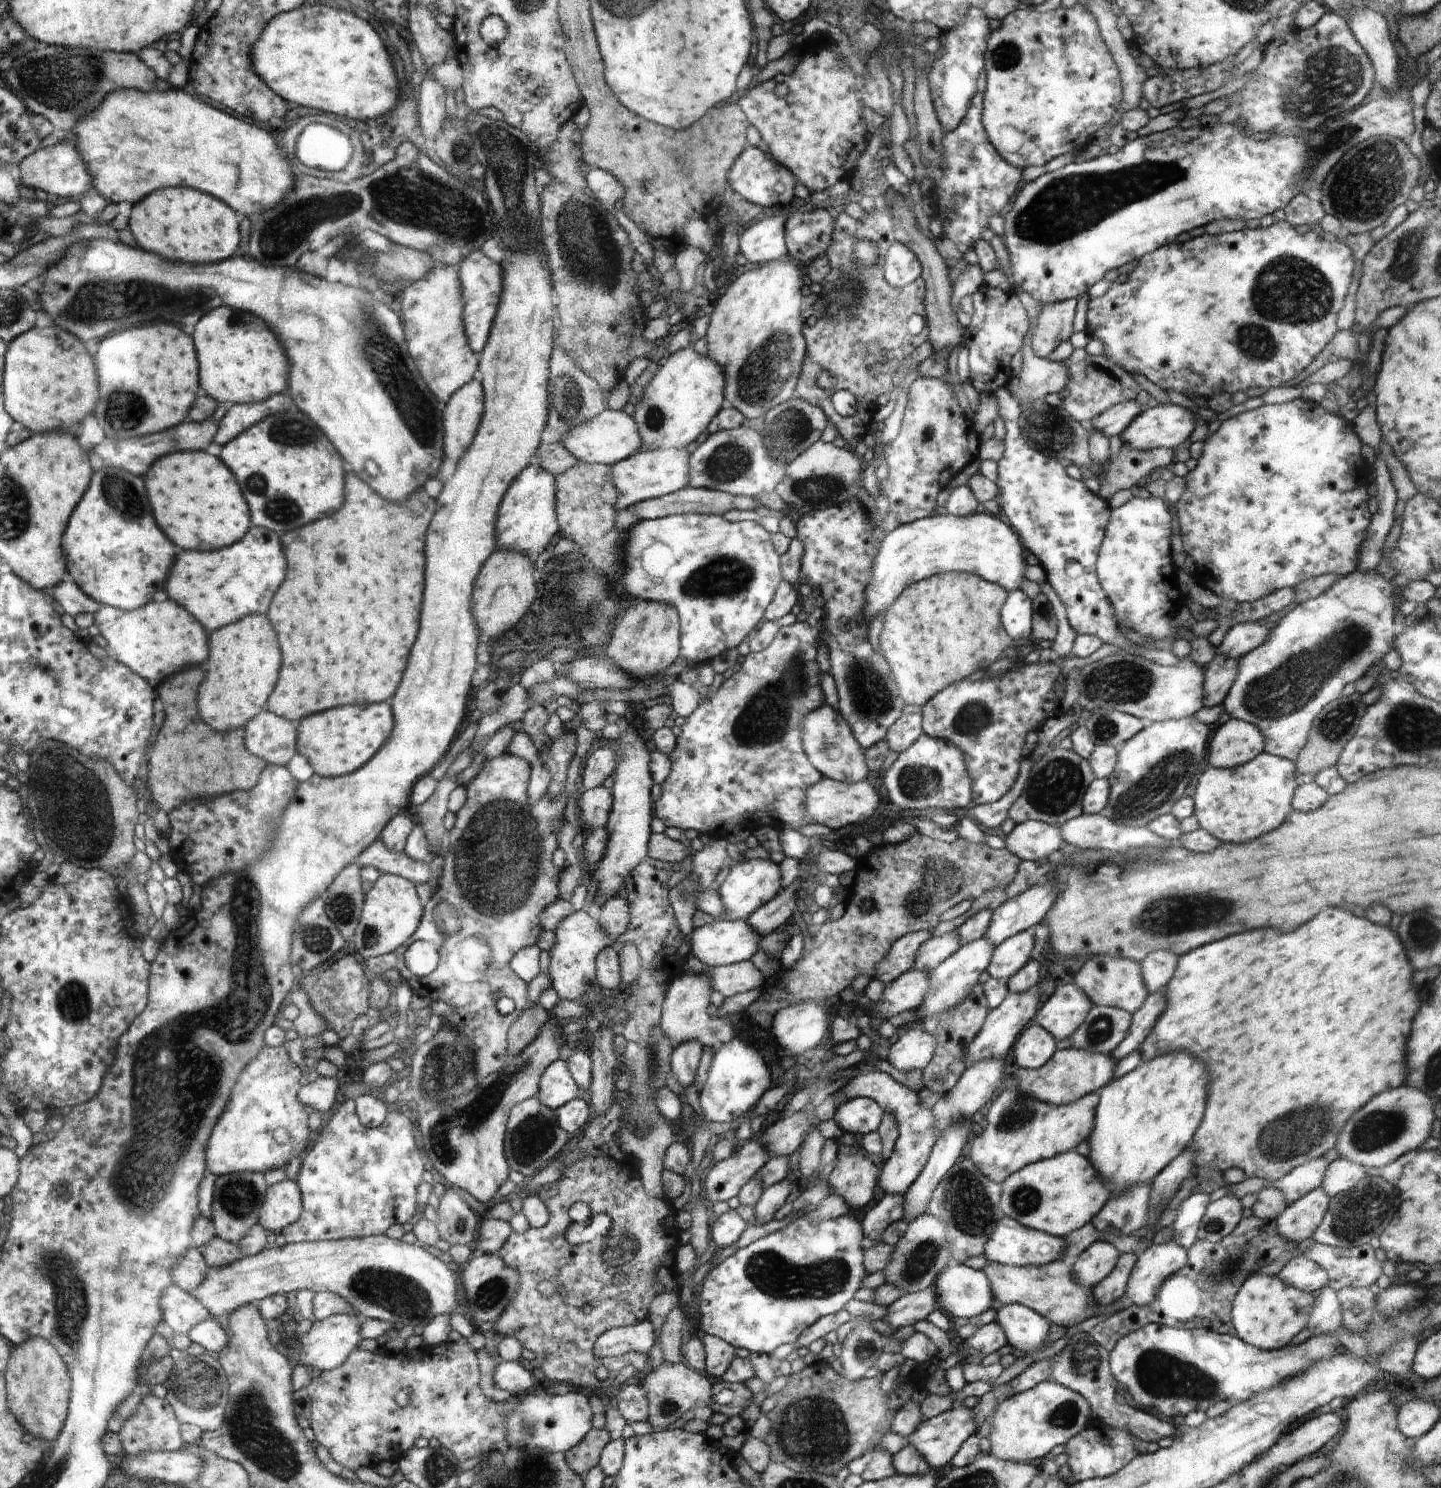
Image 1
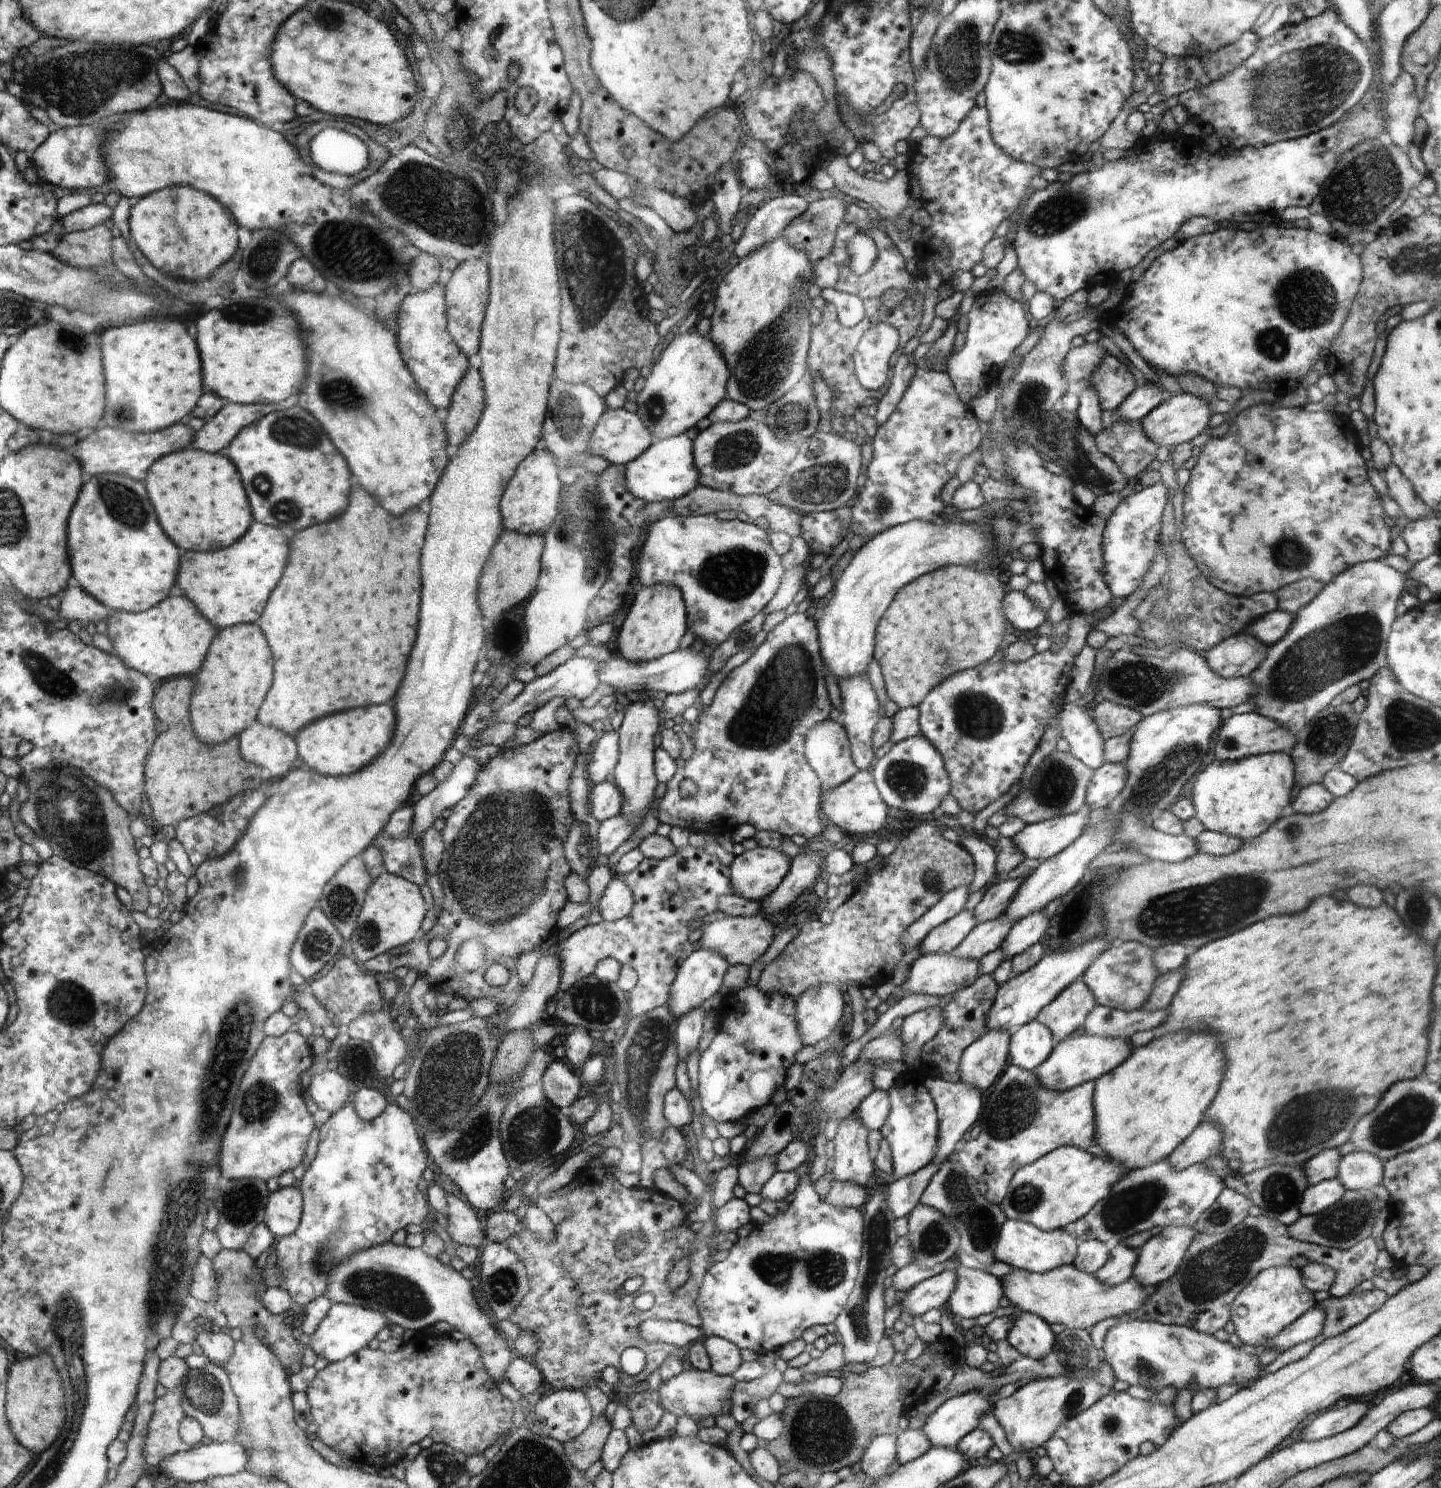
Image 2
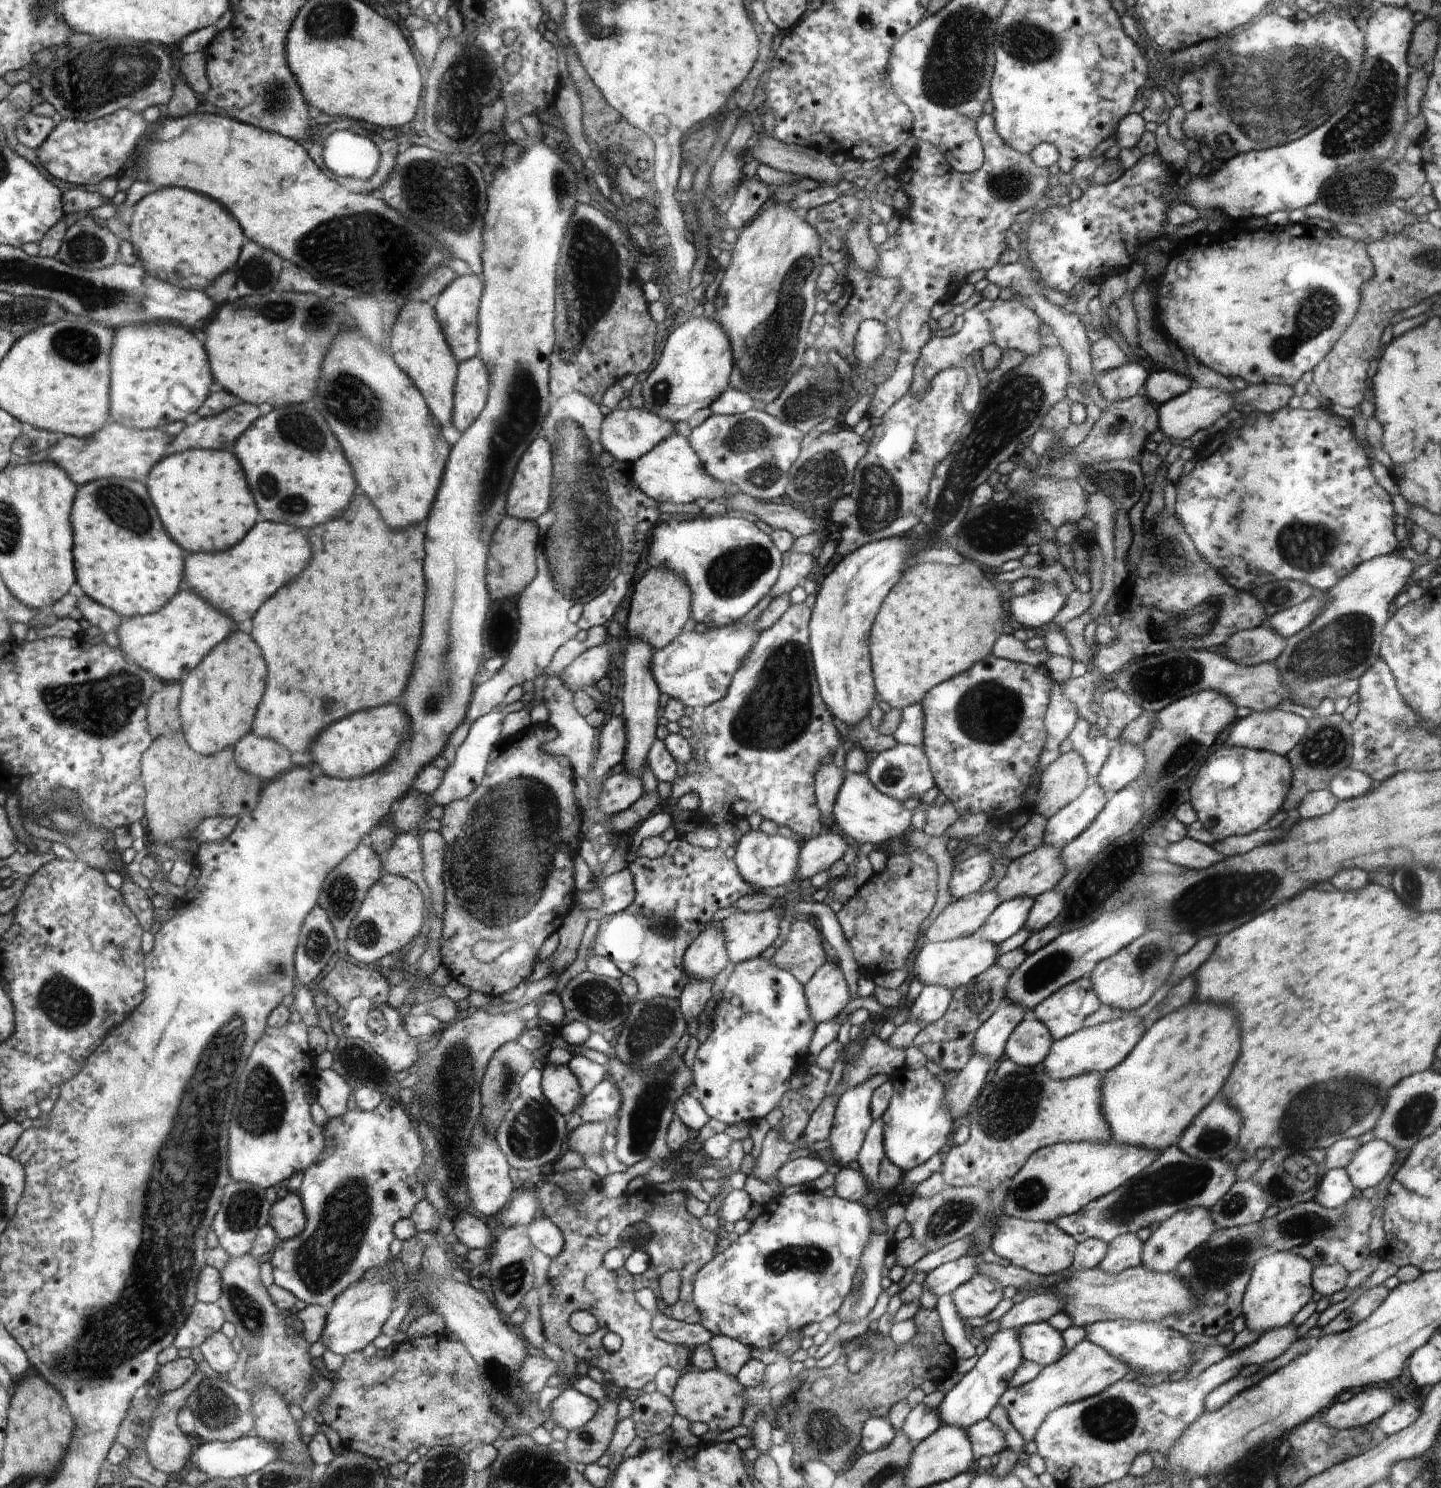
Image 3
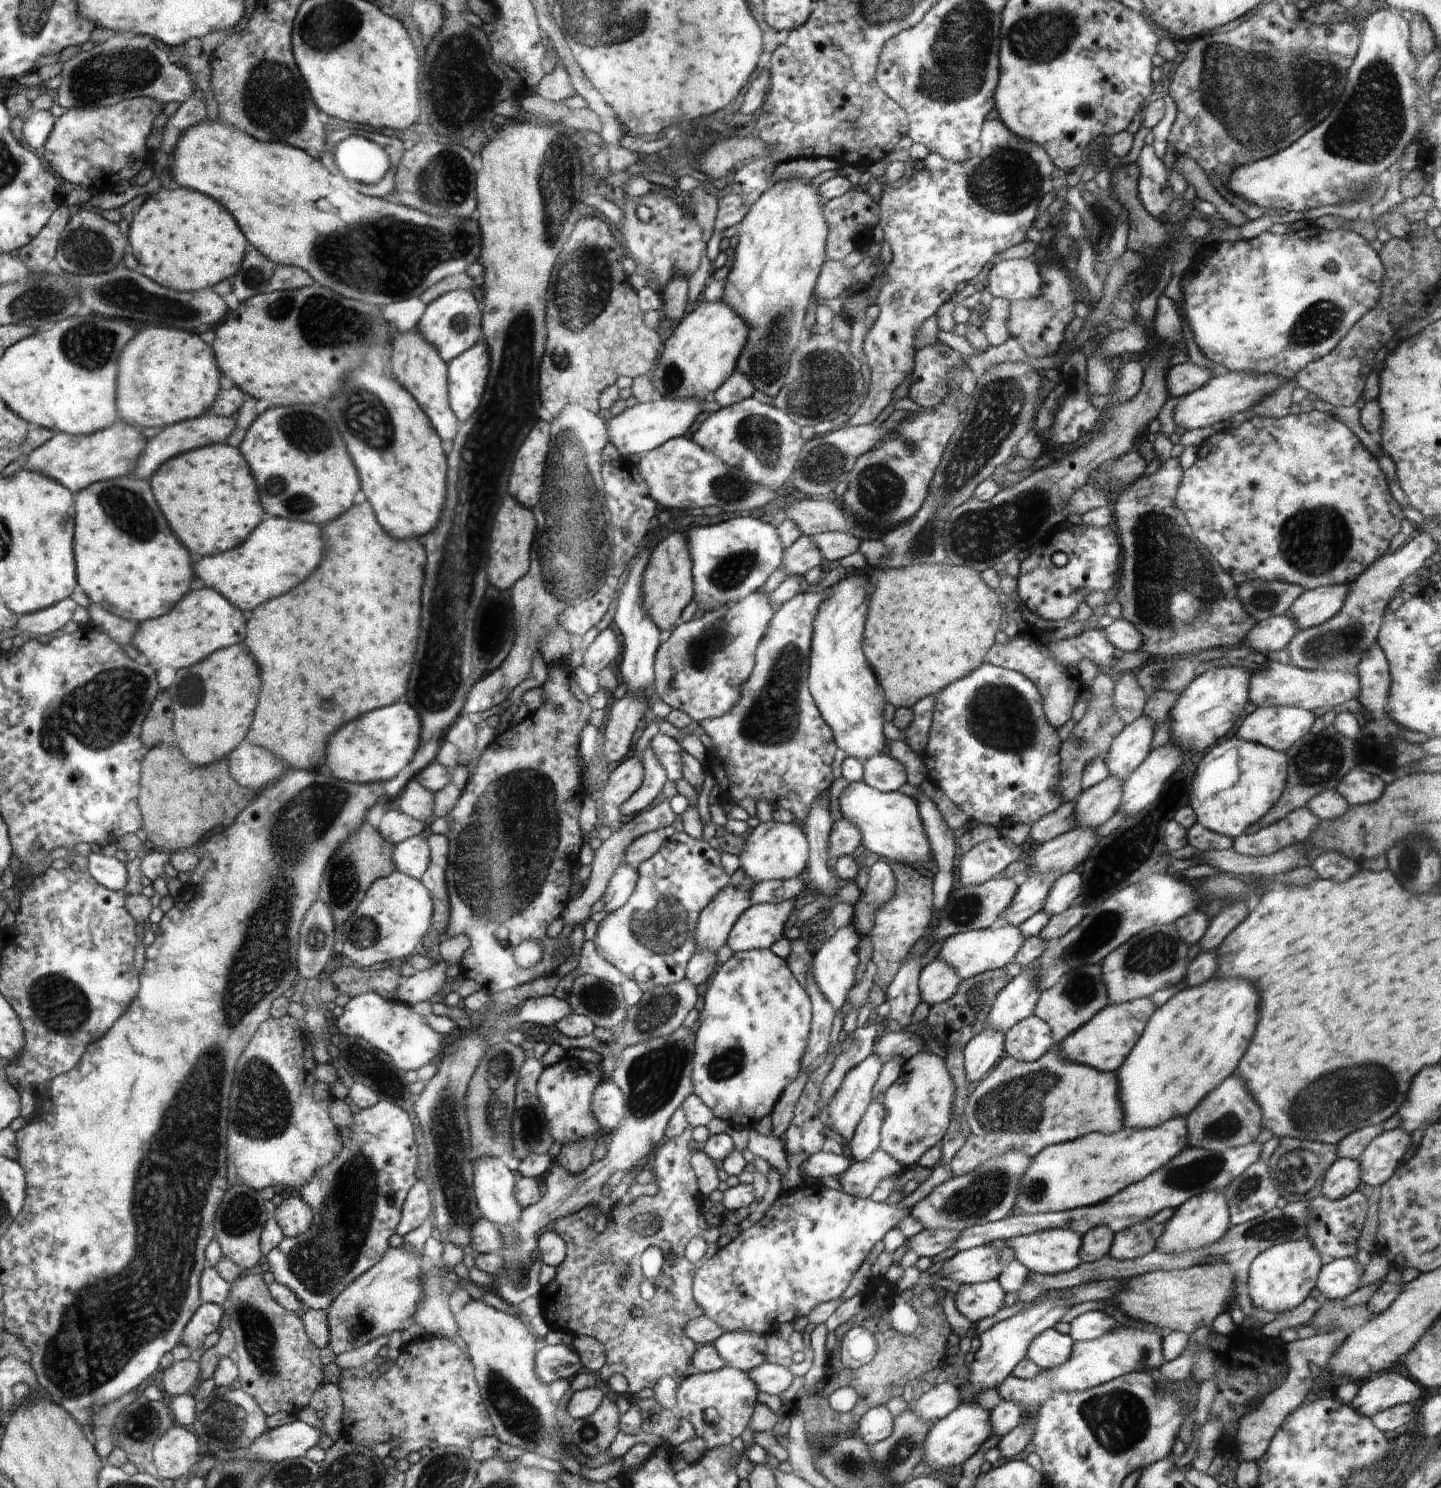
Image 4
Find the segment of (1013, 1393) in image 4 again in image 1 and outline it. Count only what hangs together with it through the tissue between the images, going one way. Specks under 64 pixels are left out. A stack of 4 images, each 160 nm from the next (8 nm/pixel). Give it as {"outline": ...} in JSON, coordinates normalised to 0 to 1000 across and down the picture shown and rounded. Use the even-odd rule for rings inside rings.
{"outline":[[[730,927],[695,942],[690,952],[686,968],[688,978],[695,982],[722,983],[734,970],[740,970],[759,954],[756,942],[747,935]]]}

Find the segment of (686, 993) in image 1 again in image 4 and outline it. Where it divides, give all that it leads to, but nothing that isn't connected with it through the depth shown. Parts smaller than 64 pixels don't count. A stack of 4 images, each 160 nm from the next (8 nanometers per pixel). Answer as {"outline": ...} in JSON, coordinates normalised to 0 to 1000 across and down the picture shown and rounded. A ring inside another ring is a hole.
{"outline":[[[517,589],[516,593],[513,595],[505,594],[505,597],[501,598],[500,601],[497,601],[497,603],[494,603],[486,613],[483,625],[482,625],[482,634],[483,634],[482,640],[497,640],[504,634],[504,630],[506,630],[507,626],[510,623],[510,620],[516,616],[516,614],[521,610],[522,598],[519,598],[516,593],[525,594],[523,590]]]}

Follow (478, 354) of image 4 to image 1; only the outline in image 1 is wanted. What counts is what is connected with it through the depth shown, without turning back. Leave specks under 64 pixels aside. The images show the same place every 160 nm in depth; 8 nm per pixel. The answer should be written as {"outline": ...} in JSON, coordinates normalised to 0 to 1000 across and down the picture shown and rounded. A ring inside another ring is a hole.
{"outline":[[[328,255],[310,271],[308,300],[310,308],[316,311],[328,298],[336,277],[336,263],[333,255]]]}

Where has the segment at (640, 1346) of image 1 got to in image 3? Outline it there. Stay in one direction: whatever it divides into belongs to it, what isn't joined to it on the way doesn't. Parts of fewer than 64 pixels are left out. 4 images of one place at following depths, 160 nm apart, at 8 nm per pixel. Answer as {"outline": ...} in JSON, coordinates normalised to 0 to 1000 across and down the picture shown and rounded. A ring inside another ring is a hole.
{"outline":[[[459,882],[452,886],[452,895],[456,901],[466,903],[473,903],[480,907],[491,903],[495,897],[486,889],[476,889],[471,888]]]}

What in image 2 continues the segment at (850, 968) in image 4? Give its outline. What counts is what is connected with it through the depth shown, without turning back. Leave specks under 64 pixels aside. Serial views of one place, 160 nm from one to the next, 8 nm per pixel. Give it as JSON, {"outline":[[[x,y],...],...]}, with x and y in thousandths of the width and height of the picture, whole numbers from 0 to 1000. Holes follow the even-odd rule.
{"outline":[[[569,661],[559,665],[553,673],[557,699],[564,703],[577,695],[584,683],[584,669],[577,661]]]}

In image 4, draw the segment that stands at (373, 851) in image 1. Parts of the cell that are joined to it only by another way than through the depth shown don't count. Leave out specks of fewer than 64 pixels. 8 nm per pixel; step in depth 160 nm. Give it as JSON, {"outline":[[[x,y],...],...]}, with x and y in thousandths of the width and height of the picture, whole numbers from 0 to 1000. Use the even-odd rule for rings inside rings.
{"outline":[[[295,560],[286,562],[274,568],[273,578],[276,585],[280,587],[294,590],[299,579],[299,570]]]}

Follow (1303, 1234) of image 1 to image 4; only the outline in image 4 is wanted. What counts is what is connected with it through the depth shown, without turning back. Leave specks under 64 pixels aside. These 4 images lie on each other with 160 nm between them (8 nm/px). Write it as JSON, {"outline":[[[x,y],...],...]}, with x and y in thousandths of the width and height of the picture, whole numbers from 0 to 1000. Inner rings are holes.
{"outline":[[[929,778],[920,788],[917,804],[929,806],[944,799],[944,781],[942,779]]]}

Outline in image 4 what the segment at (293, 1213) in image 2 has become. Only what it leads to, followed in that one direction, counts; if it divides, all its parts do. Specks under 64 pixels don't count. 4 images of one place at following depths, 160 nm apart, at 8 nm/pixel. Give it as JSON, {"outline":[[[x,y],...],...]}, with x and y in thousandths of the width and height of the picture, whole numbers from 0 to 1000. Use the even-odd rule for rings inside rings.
{"outline":[[[200,805],[194,810],[189,811],[189,813],[189,817],[197,831],[210,831],[218,823],[218,815],[208,805]]]}

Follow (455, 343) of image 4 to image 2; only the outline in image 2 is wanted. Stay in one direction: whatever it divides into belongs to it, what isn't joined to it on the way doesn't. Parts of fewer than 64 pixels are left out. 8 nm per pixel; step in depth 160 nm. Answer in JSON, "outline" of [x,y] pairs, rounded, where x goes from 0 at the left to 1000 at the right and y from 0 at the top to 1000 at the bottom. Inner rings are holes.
{"outline":[[[337,175],[322,175],[314,181],[314,186],[309,191],[310,221],[318,234],[325,240],[332,237],[332,230],[334,230],[335,215],[340,202],[340,187],[340,179]]]}

